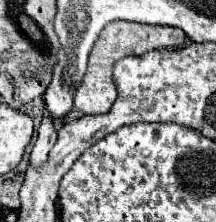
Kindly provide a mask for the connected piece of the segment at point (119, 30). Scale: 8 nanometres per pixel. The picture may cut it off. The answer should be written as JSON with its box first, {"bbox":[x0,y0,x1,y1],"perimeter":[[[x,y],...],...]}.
{"bbox":[75,22,185,114],"perimeter":[[[111,22],[103,28],[101,36],[97,38],[91,54],[89,54],[89,66],[85,72],[85,78],[75,94],[75,108],[83,114],[103,114],[109,112],[117,98],[117,88],[113,82],[113,66],[117,60],[125,56],[139,56],[149,50],[161,50],[161,48],[179,48],[185,44],[185,32],[173,26],[147,26],[147,24],[135,24],[135,22]]]}

